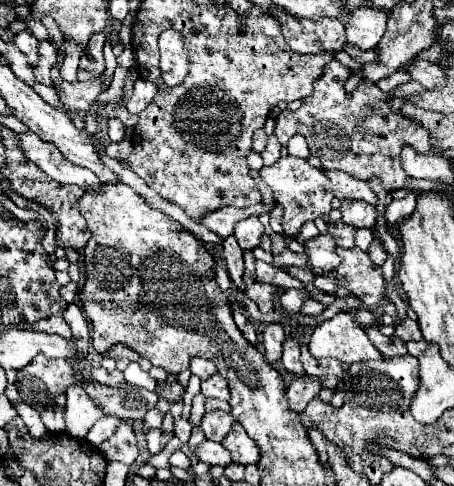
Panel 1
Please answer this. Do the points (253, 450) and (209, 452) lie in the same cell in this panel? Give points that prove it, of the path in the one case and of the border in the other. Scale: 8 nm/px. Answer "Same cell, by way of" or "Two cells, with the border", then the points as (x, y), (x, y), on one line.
Two cells, with the border (221, 442), (221, 445), (223, 445), (223, 447), (225, 447), (225, 449), (227, 449), (227, 451), (230, 453), (230, 458), (232, 458), (232, 461)

